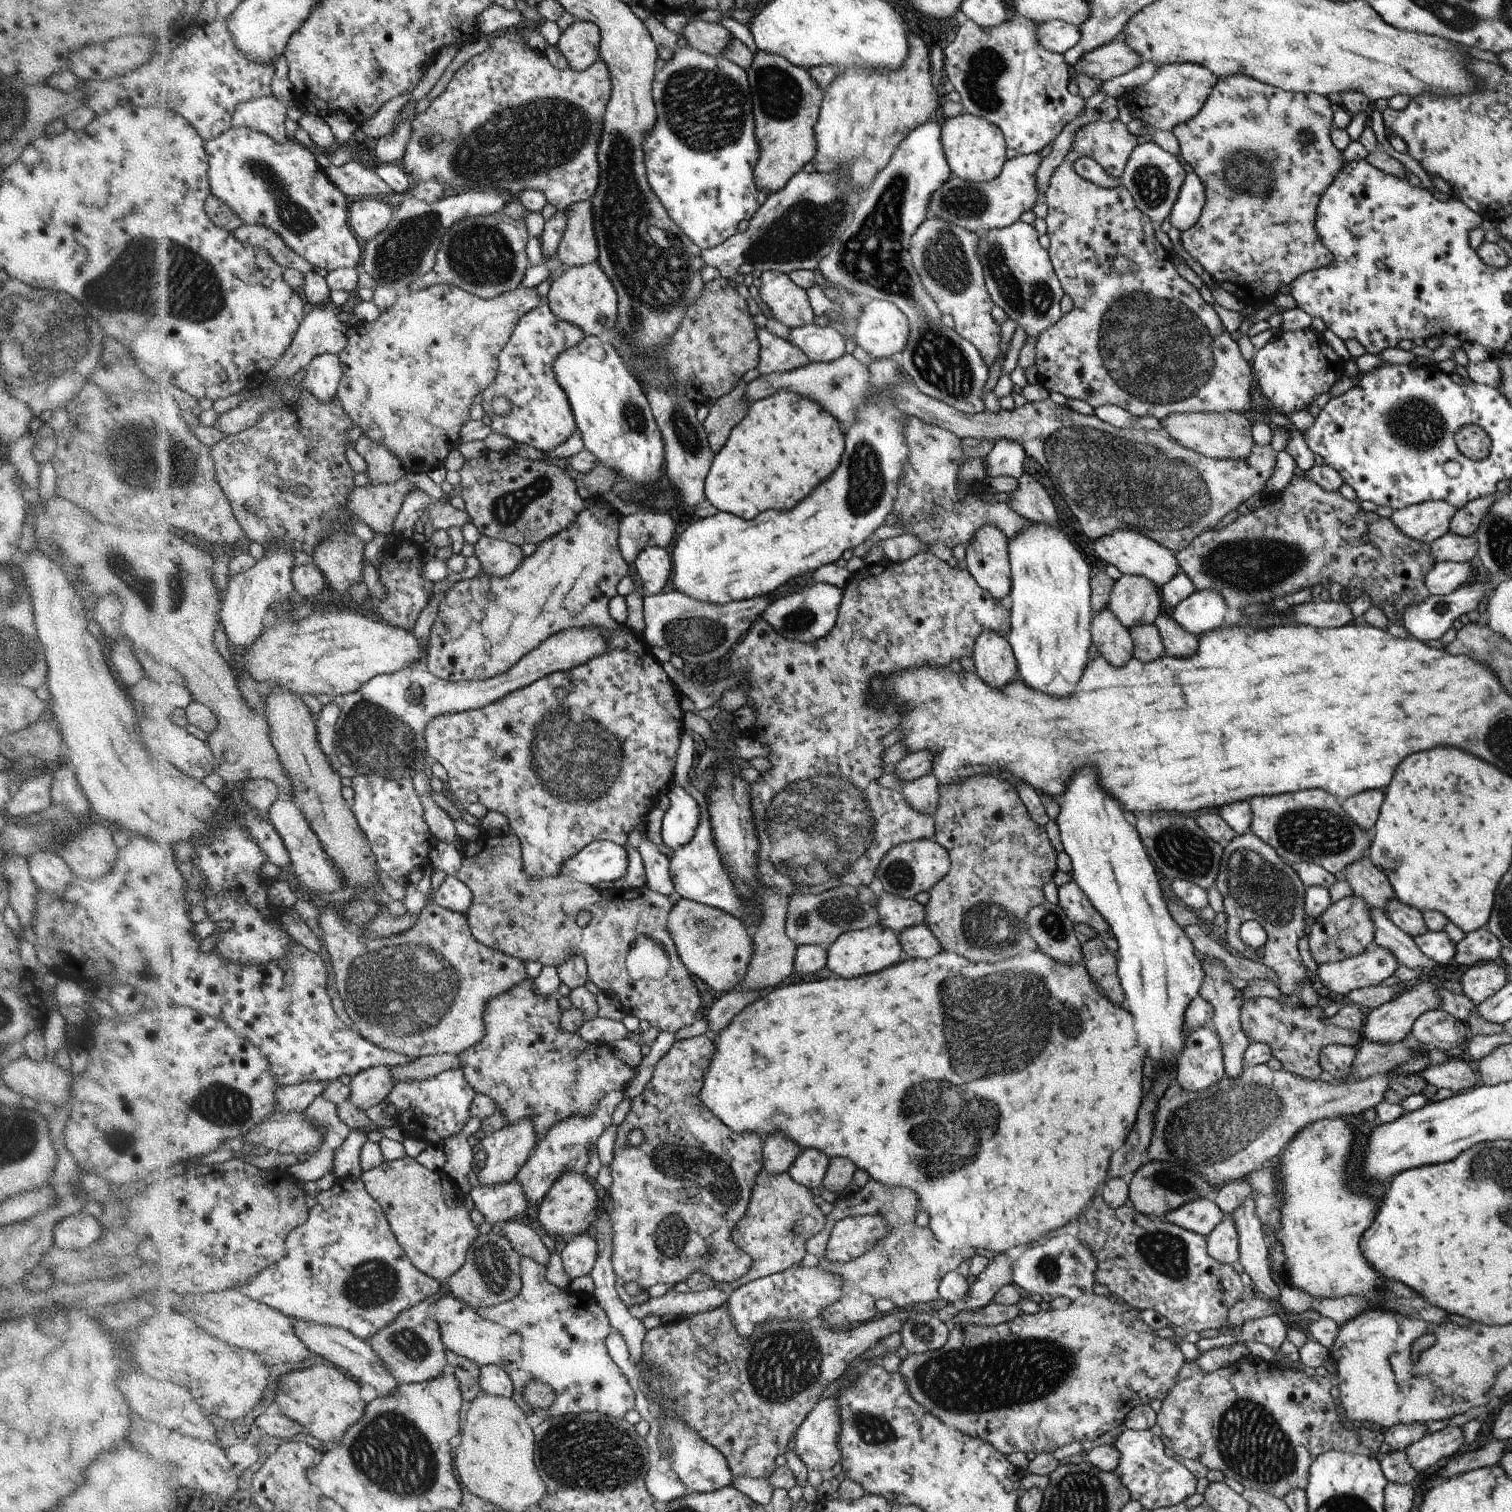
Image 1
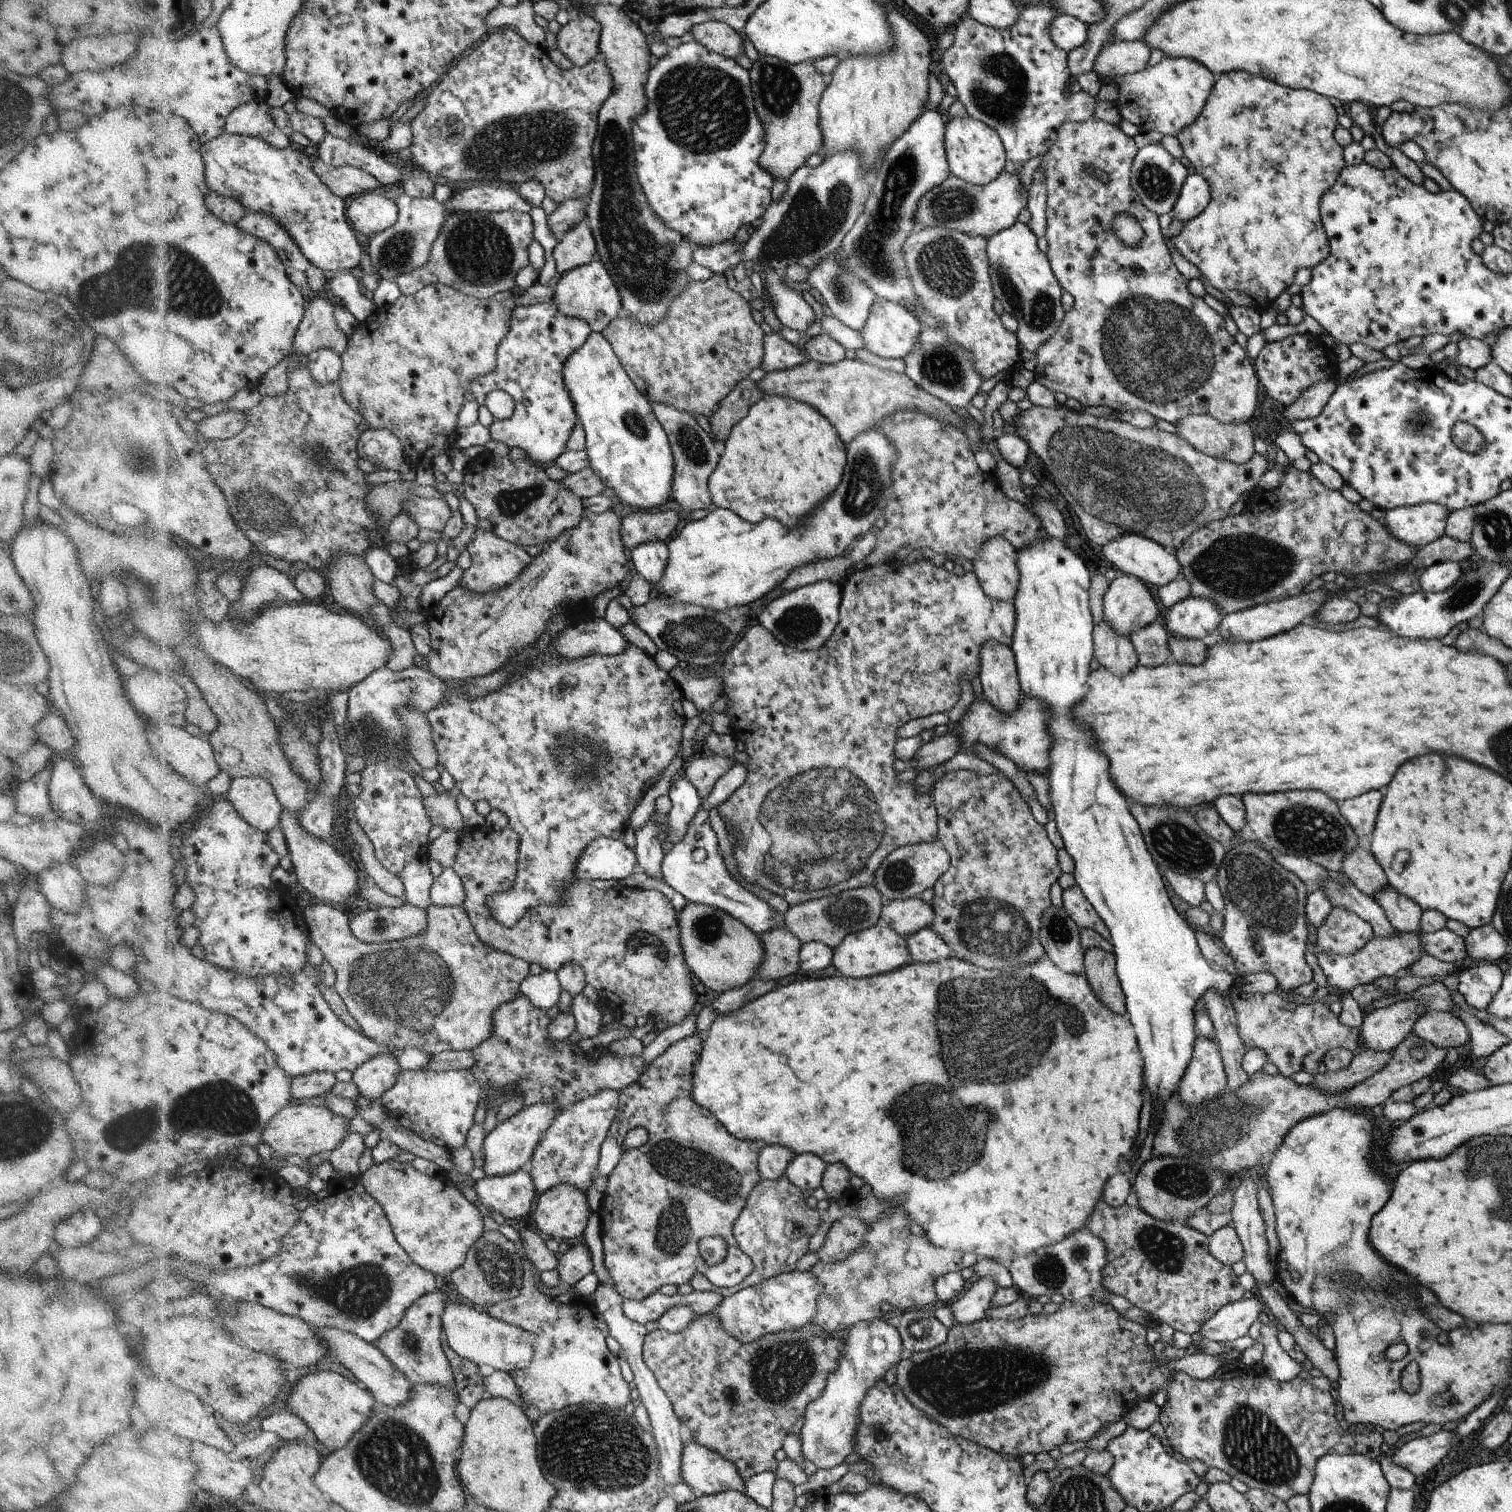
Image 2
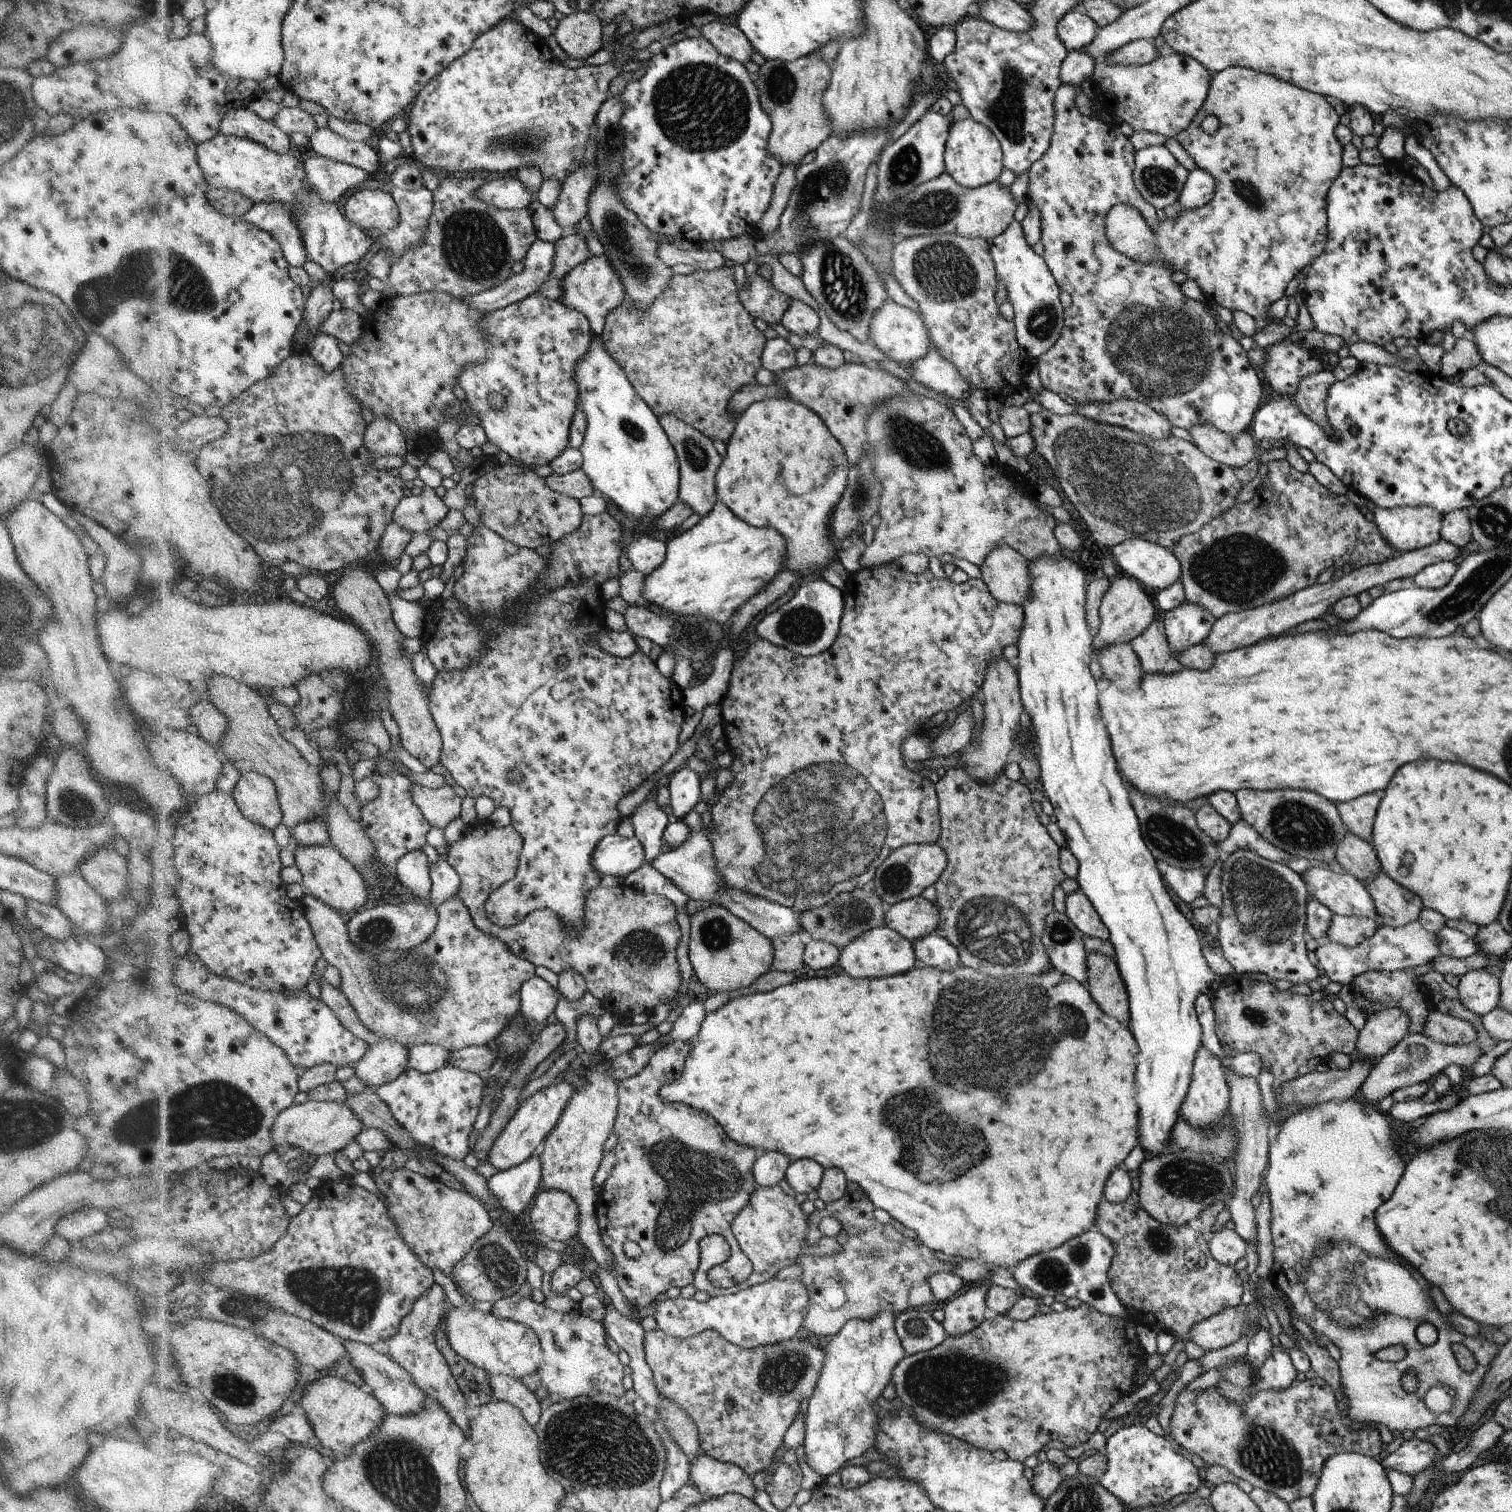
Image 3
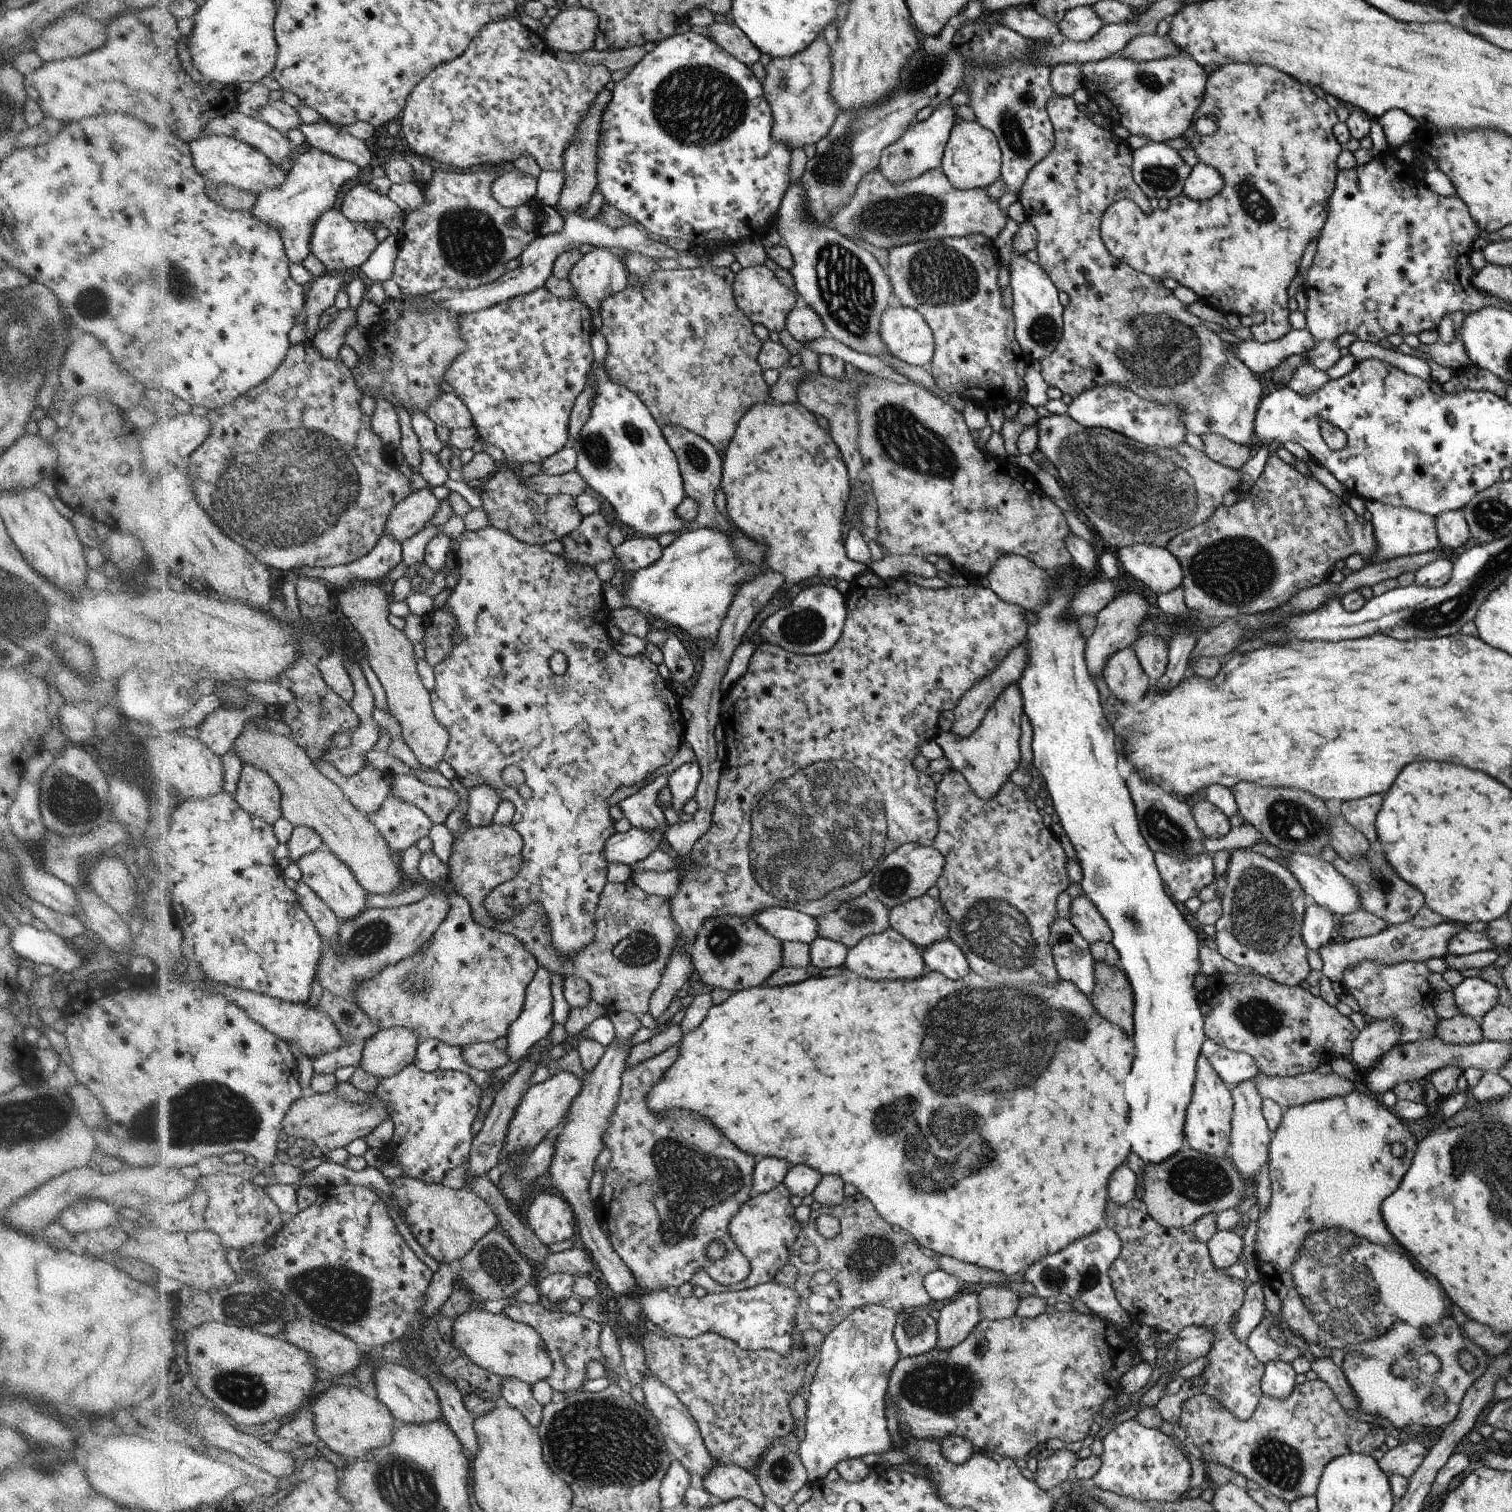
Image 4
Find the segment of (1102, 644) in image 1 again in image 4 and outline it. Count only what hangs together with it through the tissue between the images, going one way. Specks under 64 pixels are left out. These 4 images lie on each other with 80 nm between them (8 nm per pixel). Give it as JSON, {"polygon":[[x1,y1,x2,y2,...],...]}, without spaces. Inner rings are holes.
{"polygon":[[1132,647,1110,657,1102,675,1112,694,1125,703,1137,701,1152,686]]}

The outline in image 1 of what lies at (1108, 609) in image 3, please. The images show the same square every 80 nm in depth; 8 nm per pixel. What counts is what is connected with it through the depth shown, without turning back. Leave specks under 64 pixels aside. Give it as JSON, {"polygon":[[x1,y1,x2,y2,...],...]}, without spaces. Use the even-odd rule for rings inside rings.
{"polygon":[[1122,575,1114,583,1106,608,1118,616,1127,629,1152,624,1160,615,1158,586,1145,576]]}

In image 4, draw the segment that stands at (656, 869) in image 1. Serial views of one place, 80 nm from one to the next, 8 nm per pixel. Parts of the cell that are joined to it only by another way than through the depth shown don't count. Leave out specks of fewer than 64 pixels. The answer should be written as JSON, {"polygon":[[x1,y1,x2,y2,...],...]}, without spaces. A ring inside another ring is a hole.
{"polygon":[[658,776,656,780,643,787,637,794,618,803,634,829,654,833,667,824,662,809,656,803,658,792,664,787,668,787,668,777]]}

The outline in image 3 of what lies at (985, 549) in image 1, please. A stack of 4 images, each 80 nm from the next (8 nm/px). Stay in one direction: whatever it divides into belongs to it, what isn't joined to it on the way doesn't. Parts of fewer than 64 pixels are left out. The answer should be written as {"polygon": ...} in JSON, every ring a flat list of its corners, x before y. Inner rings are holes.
{"polygon":[[1001,544,986,555,979,569,982,580,997,601,1021,605,1029,599,1028,567,1029,562,1021,552]]}

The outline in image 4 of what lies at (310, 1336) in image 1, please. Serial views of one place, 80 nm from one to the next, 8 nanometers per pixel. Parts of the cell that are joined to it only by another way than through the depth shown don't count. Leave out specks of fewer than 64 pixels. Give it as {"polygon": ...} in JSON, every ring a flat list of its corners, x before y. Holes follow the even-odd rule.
{"polygon":[[379,1362,375,1366,375,1384,378,1398,390,1408,398,1422,419,1424,443,1418,438,1397,428,1380,406,1366,394,1362]]}

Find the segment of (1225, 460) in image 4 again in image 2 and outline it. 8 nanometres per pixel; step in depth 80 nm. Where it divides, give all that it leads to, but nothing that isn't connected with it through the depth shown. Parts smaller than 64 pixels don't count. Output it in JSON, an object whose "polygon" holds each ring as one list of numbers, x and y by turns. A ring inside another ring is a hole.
{"polygon":[[1188,415,1174,424,1177,435,1208,456,1242,464,1254,456,1254,432,1247,422,1222,423,1210,415]]}

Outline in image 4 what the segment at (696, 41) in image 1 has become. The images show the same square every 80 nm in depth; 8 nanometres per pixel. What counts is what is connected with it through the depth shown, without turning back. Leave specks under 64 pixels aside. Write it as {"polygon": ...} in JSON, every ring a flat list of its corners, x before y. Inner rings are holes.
{"polygon":[[716,19,715,23,708,27,710,38,720,45,727,53,741,60,745,65,752,67,754,62,760,58,758,50,753,41,742,32,738,25,730,22,728,19]]}

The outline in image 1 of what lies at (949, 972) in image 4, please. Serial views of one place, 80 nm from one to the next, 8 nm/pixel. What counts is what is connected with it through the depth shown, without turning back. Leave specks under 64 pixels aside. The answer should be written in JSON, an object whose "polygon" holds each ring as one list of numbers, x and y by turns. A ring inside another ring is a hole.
{"polygon":[[924,923,908,927,899,935,903,954,907,958,929,959,942,950,932,929]]}

